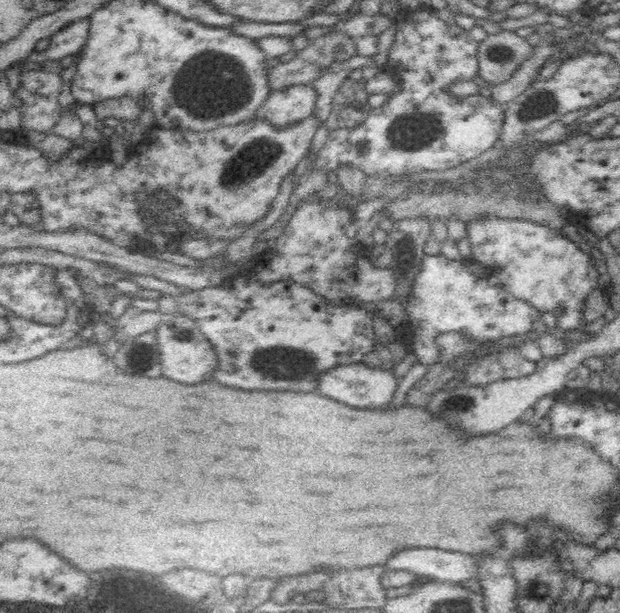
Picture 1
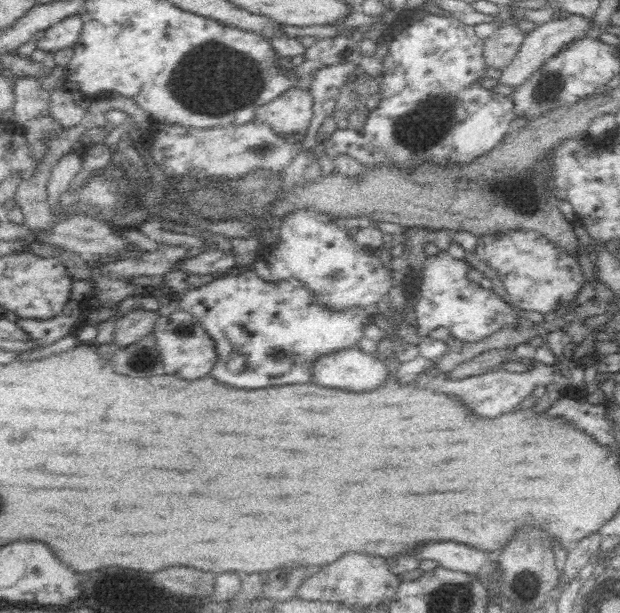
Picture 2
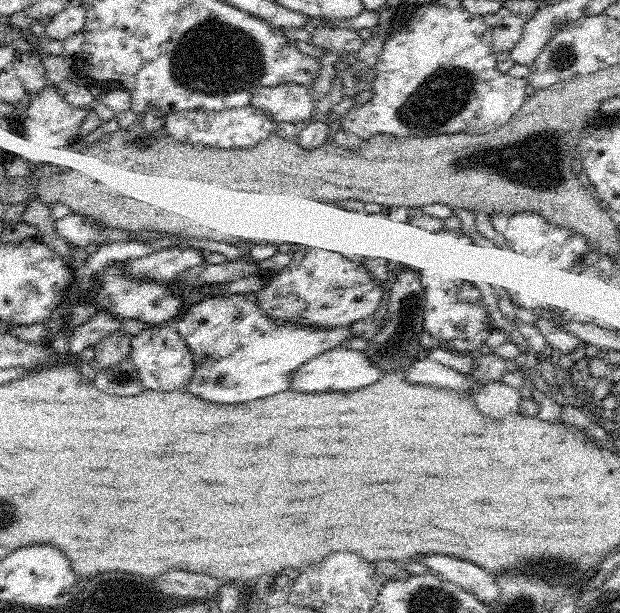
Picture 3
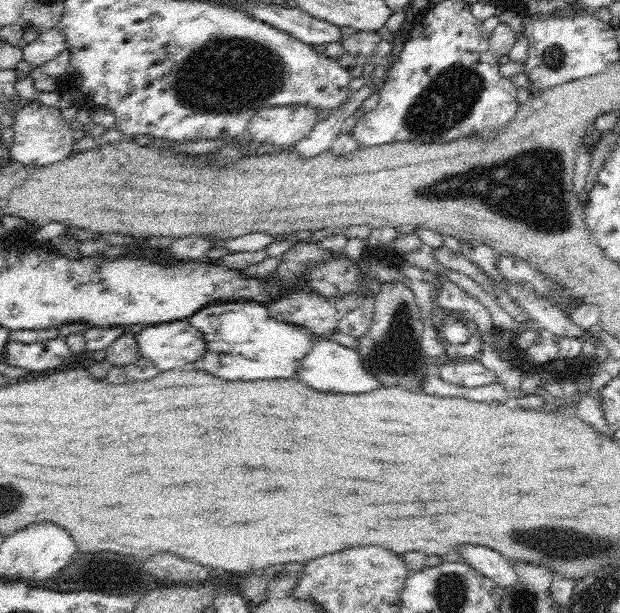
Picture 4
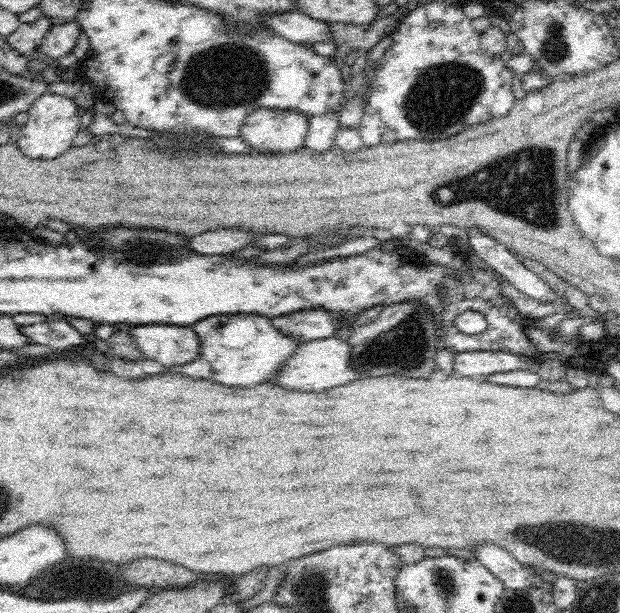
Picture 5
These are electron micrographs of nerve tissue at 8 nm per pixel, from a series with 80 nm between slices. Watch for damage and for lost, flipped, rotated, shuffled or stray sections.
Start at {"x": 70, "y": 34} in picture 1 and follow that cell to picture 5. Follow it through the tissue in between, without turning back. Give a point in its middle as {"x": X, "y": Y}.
{"x": 60, "y": 41}

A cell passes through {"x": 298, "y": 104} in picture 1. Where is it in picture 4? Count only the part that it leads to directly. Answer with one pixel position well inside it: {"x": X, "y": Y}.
{"x": 291, "y": 126}

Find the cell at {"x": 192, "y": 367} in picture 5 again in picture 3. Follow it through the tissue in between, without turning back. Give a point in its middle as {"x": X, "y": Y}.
{"x": 242, "y": 359}

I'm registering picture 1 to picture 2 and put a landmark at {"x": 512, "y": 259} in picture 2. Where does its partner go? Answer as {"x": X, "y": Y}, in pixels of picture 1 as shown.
{"x": 515, "y": 255}

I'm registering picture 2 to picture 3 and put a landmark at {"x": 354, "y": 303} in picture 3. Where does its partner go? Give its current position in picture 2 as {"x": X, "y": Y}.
{"x": 353, "y": 293}

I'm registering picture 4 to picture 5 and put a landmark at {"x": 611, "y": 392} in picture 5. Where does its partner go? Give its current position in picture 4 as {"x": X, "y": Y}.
{"x": 590, "y": 406}

